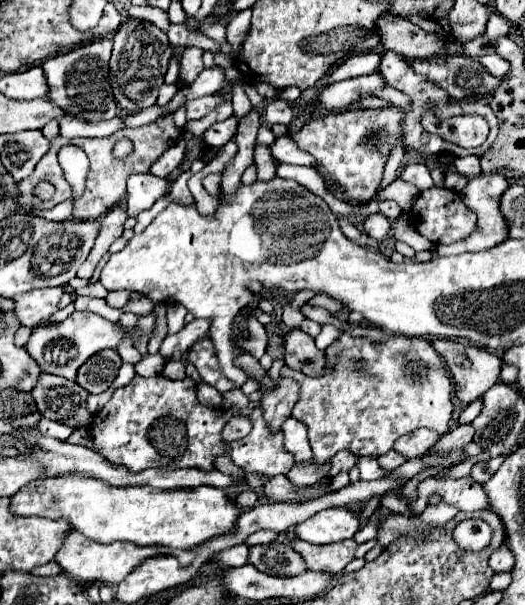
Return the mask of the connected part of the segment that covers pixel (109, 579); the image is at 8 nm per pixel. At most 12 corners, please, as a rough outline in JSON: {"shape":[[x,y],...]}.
{"shape":[[65,535],[55,563],[77,583],[121,583],[141,559],[189,551]]}

